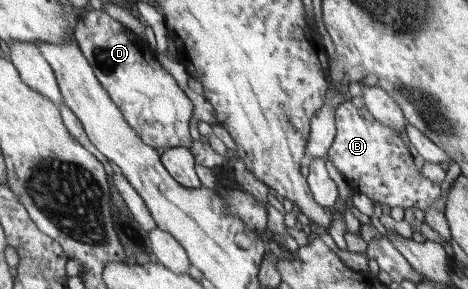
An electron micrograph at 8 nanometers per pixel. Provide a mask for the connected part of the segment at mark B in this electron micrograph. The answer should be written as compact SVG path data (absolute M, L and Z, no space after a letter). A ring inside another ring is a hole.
M351 100L340 103L335 110L336 134L327 158L343 175L351 187L373 202L389 207L417 207L426 210L436 208L444 196L441 186L427 179L415 166L409 148L401 140L400 130L383 125L363 106L356 107Z

